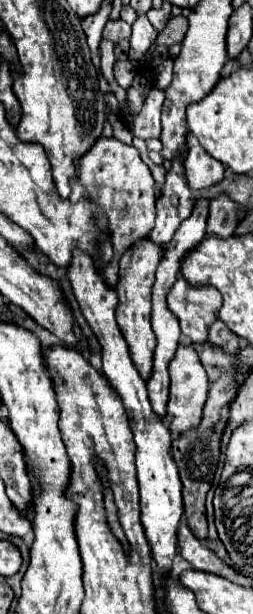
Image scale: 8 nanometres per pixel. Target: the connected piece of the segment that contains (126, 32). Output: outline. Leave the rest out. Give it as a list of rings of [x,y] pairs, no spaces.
[[[110,19],[104,27],[104,39],[110,39],[112,43],[118,43],[120,39],[130,39],[132,27],[124,19]]]

